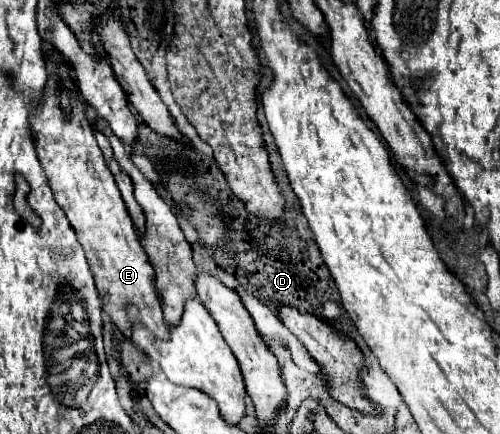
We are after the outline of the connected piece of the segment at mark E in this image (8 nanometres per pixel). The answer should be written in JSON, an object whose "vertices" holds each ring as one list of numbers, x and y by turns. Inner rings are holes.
{"vertices":[[46,52,46,66,50,72,48,78,48,98,34,112,32,132,36,138,36,152,48,176,48,182,54,190,56,202,64,208,72,228,80,244,86,250,86,258,90,270,96,280,98,292,108,292,108,300,104,302,104,312,108,312,110,320,120,328,126,340,130,340,132,320,126,316,126,306,132,302,140,308,140,316,136,324,146,326,154,332,154,336,168,340,168,326,164,322,160,300,154,288,154,272,148,264,148,256,138,240,138,234,132,228,132,218,128,216,126,204,120,196,116,180,108,170,102,150,96,144,94,130,84,116,84,104,80,98,72,102,72,118,66,122,64,112,58,100,58,76,54,72,54,64]]}

